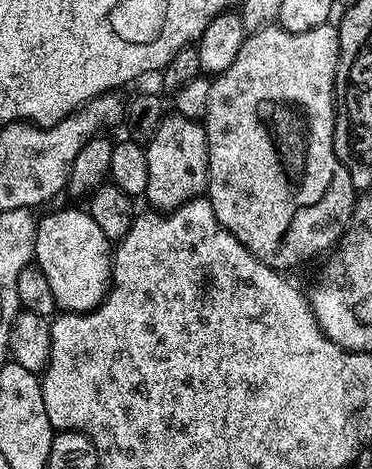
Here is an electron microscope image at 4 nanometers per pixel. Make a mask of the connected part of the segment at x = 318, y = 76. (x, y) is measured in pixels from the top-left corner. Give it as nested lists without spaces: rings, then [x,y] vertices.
[[[333,24],[312,27],[312,31],[284,31],[277,25],[269,25],[264,31],[256,31],[247,35],[236,59],[228,71],[217,74],[210,86],[214,92],[208,95],[208,111],[204,118],[206,126],[206,146],[208,147],[208,167],[210,168],[210,184],[208,200],[212,211],[216,211],[216,219],[240,242],[256,259],[260,259],[268,267],[279,271],[287,271],[293,265],[314,257],[317,253],[325,254],[341,238],[344,226],[354,214],[356,204],[356,182],[351,170],[338,158],[334,150],[334,115],[336,102],[334,99],[334,80],[338,74],[338,31]]]

